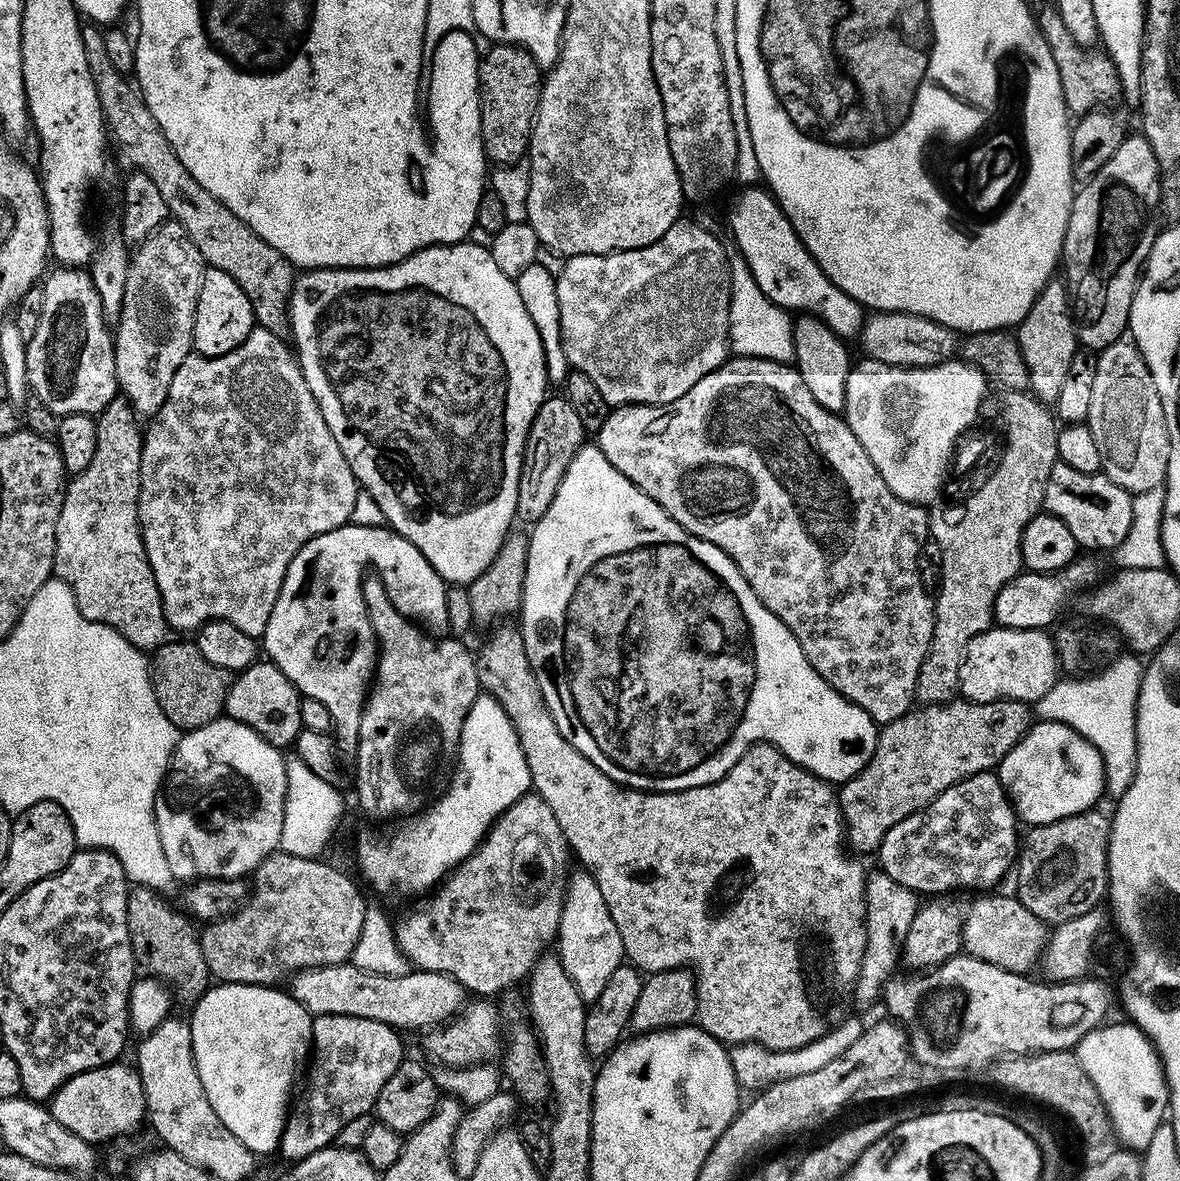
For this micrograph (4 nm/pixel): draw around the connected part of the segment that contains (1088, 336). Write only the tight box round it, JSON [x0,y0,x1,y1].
[1062,134,1162,350]

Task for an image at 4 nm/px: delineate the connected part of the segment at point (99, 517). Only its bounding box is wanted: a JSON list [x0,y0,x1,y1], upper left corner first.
[54,398,174,650]

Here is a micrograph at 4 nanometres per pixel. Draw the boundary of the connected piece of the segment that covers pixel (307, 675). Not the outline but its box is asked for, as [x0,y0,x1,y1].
[262,522,448,750]

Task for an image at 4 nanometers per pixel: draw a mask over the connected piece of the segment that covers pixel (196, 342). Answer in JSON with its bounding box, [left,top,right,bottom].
[193,267,253,356]

